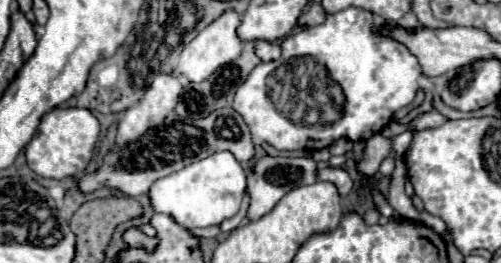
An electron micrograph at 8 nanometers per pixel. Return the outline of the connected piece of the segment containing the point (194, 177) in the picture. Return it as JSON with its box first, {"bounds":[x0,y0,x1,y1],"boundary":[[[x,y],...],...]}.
{"bounds":[149,152,247,230],"boundary":[[[217,152],[209,158],[203,158],[201,162],[193,162],[183,170],[177,170],[153,182],[153,186],[149,188],[149,198],[155,212],[169,214],[179,226],[193,230],[221,224],[223,220],[235,216],[241,206],[245,186],[247,176],[233,154]]]}

